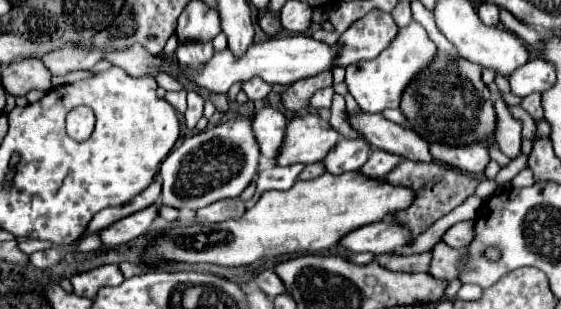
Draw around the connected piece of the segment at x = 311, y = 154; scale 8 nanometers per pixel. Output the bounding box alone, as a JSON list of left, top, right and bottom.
[277,114,341,166]

